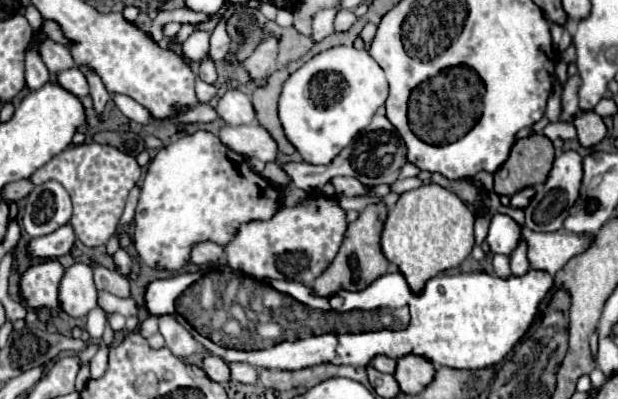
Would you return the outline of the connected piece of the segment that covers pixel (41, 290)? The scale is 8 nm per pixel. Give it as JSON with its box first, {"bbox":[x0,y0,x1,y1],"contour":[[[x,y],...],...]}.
{"bbox":[19,259,65,309],"contour":[[[41,259],[29,265],[19,279],[19,293],[29,309],[55,309],[59,305],[59,281],[65,267],[57,259]]]}

